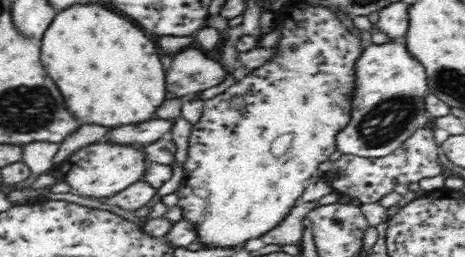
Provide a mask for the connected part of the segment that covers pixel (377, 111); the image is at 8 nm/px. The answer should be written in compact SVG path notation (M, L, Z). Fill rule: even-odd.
M391 41L367 46L357 58L353 73L351 119L336 136L336 148L343 155L372 159L387 156L401 147L417 128L435 119L427 115L423 99L429 93L425 67L409 54L405 44Z

